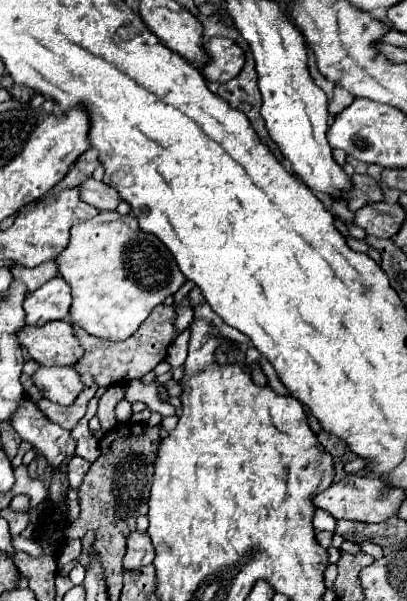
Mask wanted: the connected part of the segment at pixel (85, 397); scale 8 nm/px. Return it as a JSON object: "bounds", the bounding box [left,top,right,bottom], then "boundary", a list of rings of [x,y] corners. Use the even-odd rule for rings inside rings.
{"bounds":[38,374,98,430],"boundary":[[[82,374],[82,382],[86,384],[86,392],[82,392],[72,406],[60,406],[60,404],[54,404],[54,402],[42,398],[42,400],[38,402],[38,408],[40,408],[52,422],[60,424],[60,426],[66,428],[66,430],[72,430],[72,428],[78,424],[78,420],[86,414],[88,400],[90,400],[90,398],[96,394],[96,390],[98,390],[98,384],[94,382],[94,378],[92,378],[90,374]]]}

